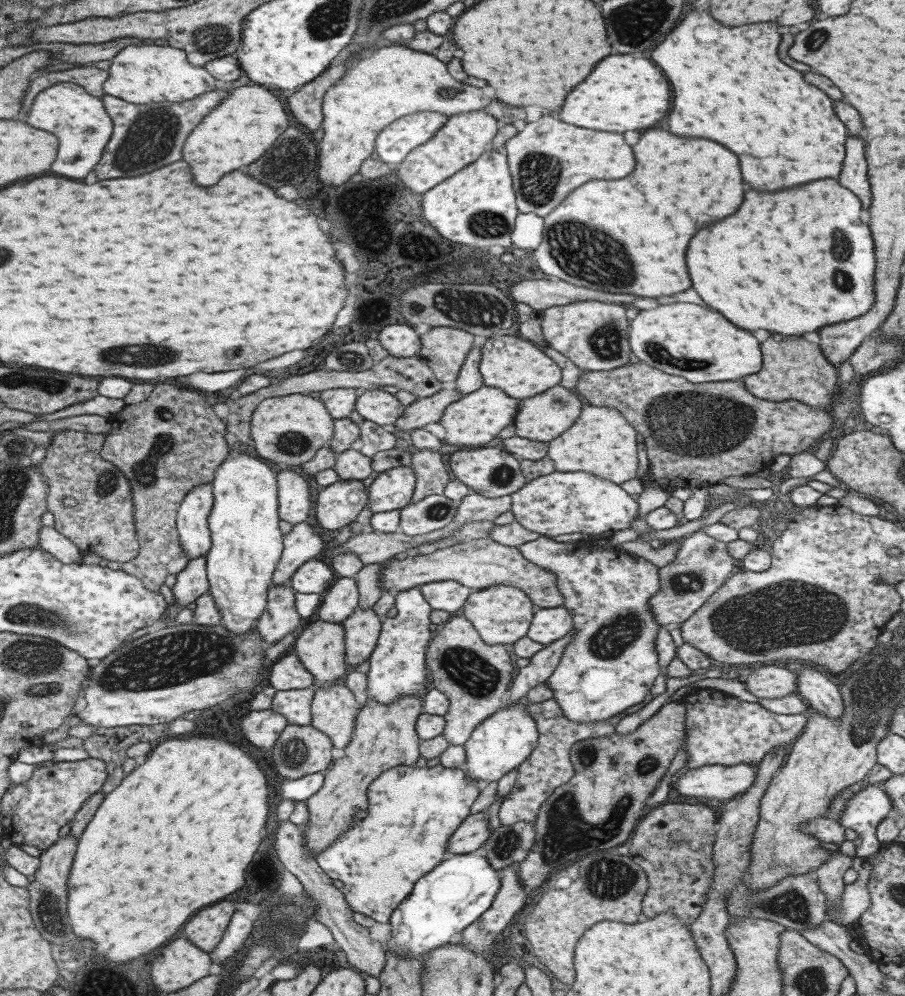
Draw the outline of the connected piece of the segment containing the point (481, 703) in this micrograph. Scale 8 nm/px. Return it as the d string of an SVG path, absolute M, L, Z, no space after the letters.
M455 616L448 618L435 633L433 633L431 641L426 649L425 666L431 674L431 686L434 690L441 692L448 700L448 709L443 715L444 727L441 731L443 738L452 744L452 746L462 745L471 734L471 731L483 722L485 718L489 718L502 708L506 691L513 680L514 673L514 657L507 646L501 644L484 644L480 639L473 626L463 616Z

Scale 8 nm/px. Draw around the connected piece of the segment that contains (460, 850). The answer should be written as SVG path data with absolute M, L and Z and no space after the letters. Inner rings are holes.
M477 812L467 815L445 843L445 852L451 854L467 854L483 845L483 841L491 835L488 828L488 815Z

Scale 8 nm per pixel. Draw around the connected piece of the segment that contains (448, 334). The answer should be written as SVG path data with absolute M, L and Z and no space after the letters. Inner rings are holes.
M431 327L419 336L419 342L420 349L415 356L431 369L433 376L439 382L453 382L457 378L467 352L472 348L473 335L458 328Z

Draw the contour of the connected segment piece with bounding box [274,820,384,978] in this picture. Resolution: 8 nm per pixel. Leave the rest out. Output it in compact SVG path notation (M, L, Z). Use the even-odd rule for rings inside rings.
M287 820L280 822L275 832L274 846L281 864L301 882L304 892L313 900L316 919L329 928L334 944L345 952L349 964L357 968L359 972L378 978L384 965L384 951L380 942L370 937L369 929L353 920L352 910L349 908L349 903L345 901L342 891L331 885L332 879L329 879L319 868L314 857L305 848L301 828Z

